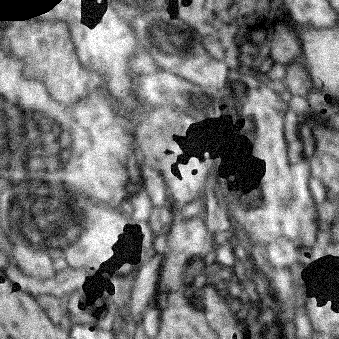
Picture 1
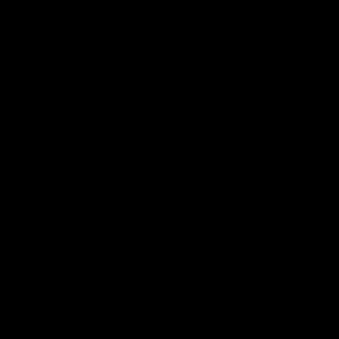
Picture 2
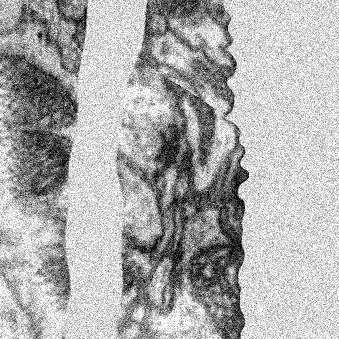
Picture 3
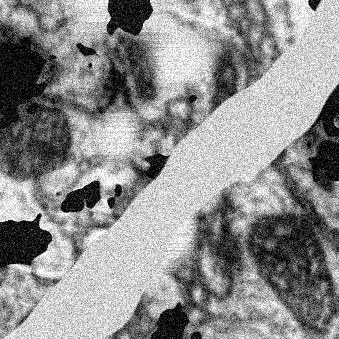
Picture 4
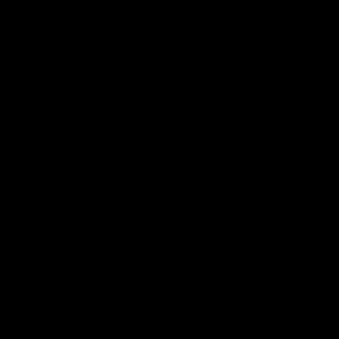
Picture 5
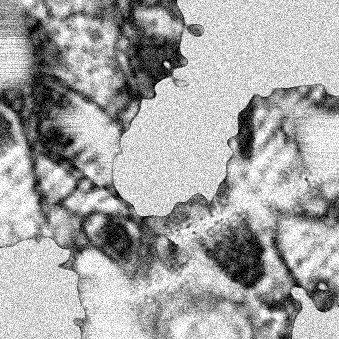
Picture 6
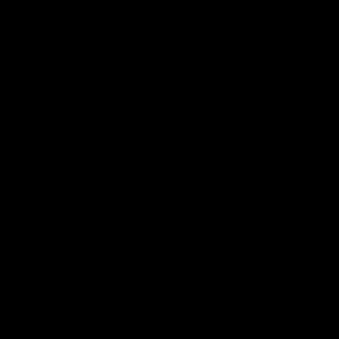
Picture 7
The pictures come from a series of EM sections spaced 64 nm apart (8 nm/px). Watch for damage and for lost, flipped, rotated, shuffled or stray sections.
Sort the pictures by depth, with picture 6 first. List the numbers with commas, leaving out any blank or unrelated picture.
6, 4, 3, 1

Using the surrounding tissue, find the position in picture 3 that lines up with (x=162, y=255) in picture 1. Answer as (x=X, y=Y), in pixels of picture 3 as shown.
(x=178, y=245)

